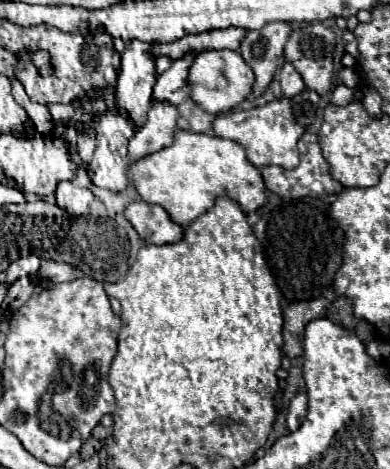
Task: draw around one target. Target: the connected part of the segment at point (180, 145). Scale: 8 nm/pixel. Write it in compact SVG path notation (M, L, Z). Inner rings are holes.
M176 131L174 143L130 165L132 183L146 203L156 203L182 227L210 211L218 197L234 199L248 215L266 203L266 187L260 171L246 159L244 147L216 135ZM264 189L264 191L262 191Z

